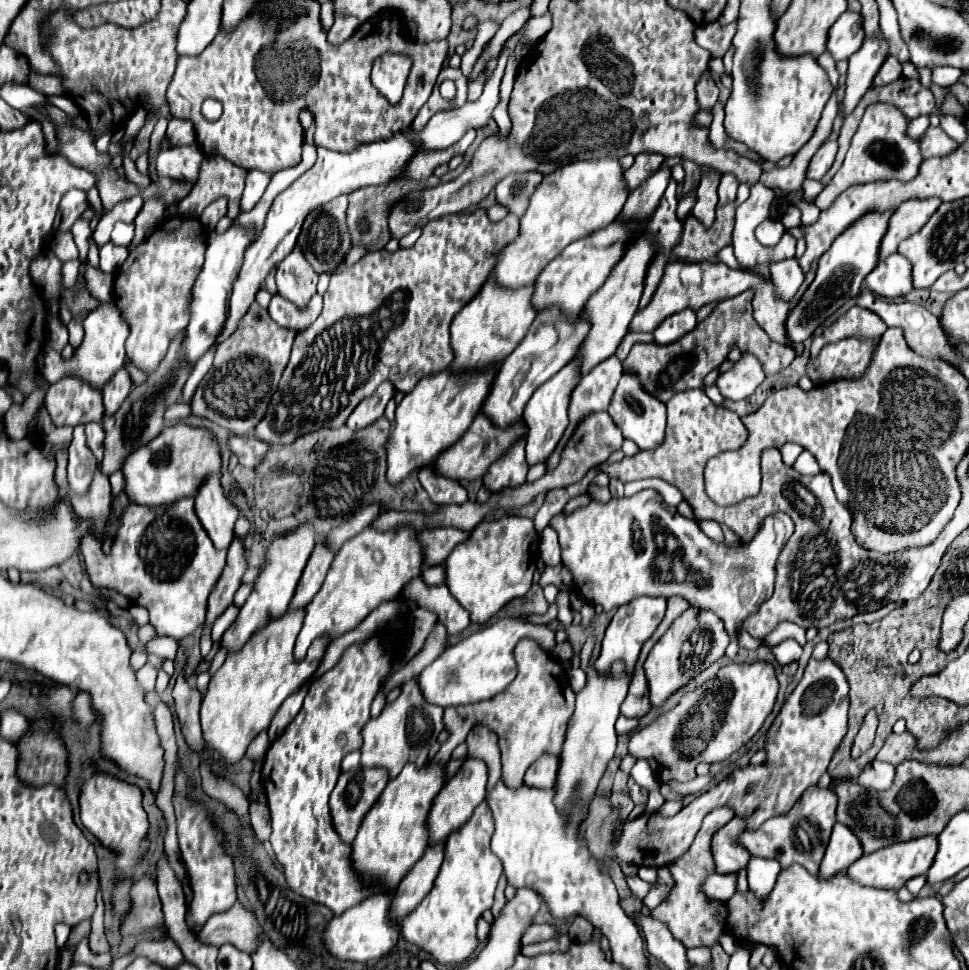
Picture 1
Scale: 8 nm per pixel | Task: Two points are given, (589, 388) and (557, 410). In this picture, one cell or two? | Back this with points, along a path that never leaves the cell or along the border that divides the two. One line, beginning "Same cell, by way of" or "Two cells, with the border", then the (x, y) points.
Two cells, with the border (545, 461), (555, 451), (557, 444), (560, 444), (559, 440), (563, 437), (569, 425), (568, 409), (570, 399), (573, 390), (580, 384), (582, 375)

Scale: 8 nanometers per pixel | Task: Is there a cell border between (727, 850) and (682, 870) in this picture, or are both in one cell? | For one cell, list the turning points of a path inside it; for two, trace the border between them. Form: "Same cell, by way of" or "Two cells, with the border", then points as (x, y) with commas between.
Two cells, with the border (714, 873), (716, 866), (712, 855), (712, 846), (710, 845), (712, 837), (715, 835), (715, 832), (718, 832), (720, 829), (723, 829), (736, 815)

